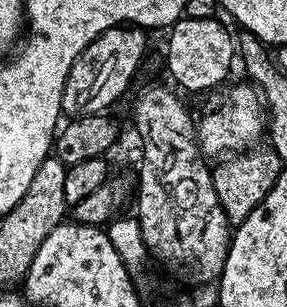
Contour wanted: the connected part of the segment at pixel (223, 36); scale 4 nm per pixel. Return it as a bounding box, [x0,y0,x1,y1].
[167,18,237,91]

